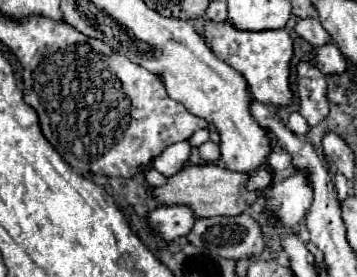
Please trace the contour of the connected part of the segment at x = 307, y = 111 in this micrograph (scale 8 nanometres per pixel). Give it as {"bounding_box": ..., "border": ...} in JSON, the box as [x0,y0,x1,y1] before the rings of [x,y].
{"bounding_box":[298,63,328,125],"border":[[[312,63],[298,65],[298,95],[300,115],[308,121],[308,125],[316,125],[328,115],[326,77]]]}

